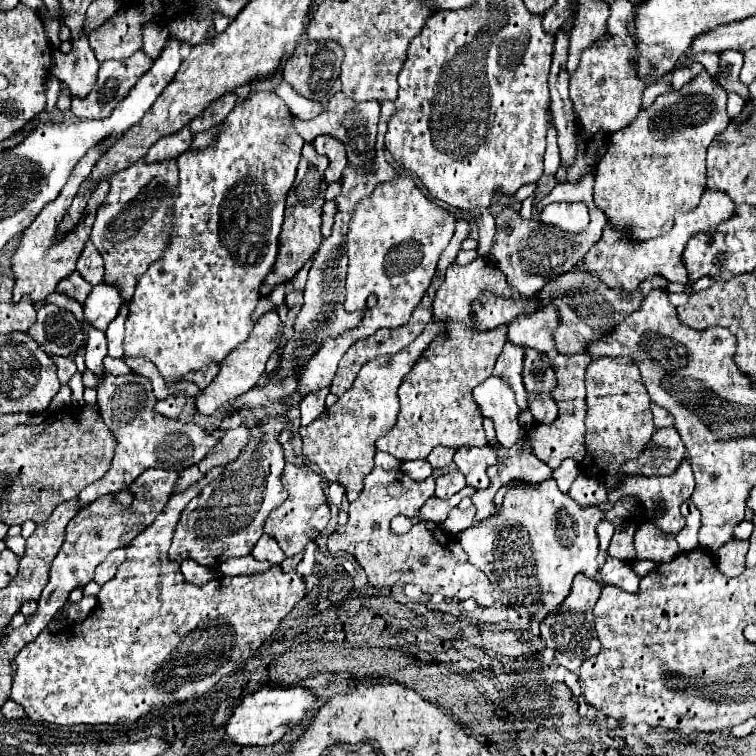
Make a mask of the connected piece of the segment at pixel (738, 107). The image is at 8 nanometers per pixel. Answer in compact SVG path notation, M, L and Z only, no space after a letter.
M728 94L728 116L734 118L742 112L742 106L744 106L744 100L738 96L738 94Z

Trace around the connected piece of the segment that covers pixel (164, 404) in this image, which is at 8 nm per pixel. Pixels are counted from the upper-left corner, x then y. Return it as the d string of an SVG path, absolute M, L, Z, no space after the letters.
M170 394L168 398L158 400L156 406L154 406L154 410L158 414L166 416L166 418L178 418L178 414L184 408L184 404L186 404L186 396L184 394Z

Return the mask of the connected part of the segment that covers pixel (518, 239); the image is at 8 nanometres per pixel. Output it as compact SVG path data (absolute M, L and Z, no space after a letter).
M586 172L576 184L572 182L564 182L564 188L570 190L562 190L562 184L558 184L544 200L540 200L536 204L536 212L540 212L548 202L572 202L574 200L584 200L592 212L592 220L588 224L588 228L580 234L570 234L570 232L562 232L558 228L550 228L544 226L538 220L524 220L518 210L506 206L502 212L496 214L496 236L490 248L490 258L492 262L506 274L508 284L516 290L520 290L520 294L526 296L534 296L542 286L546 286L550 280L554 280L556 276L572 270L576 264L580 264L588 252L588 248L592 248L592 244L596 244L596 240L600 240L604 224L606 224L606 216L602 212L598 212L594 208L592 202L592 186L594 186L594 174Z

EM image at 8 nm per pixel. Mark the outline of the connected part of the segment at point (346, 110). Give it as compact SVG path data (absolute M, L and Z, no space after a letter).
M342 92L334 94L330 102L326 104L326 112L322 112L318 118L300 122L292 118L292 126L298 130L305 142L312 142L319 135L328 134L346 146L348 152L348 164L350 166L366 166L368 162L374 160L374 144L376 144L376 124L378 124L378 114L380 114L380 102L370 100L370 102L356 102L346 98Z

